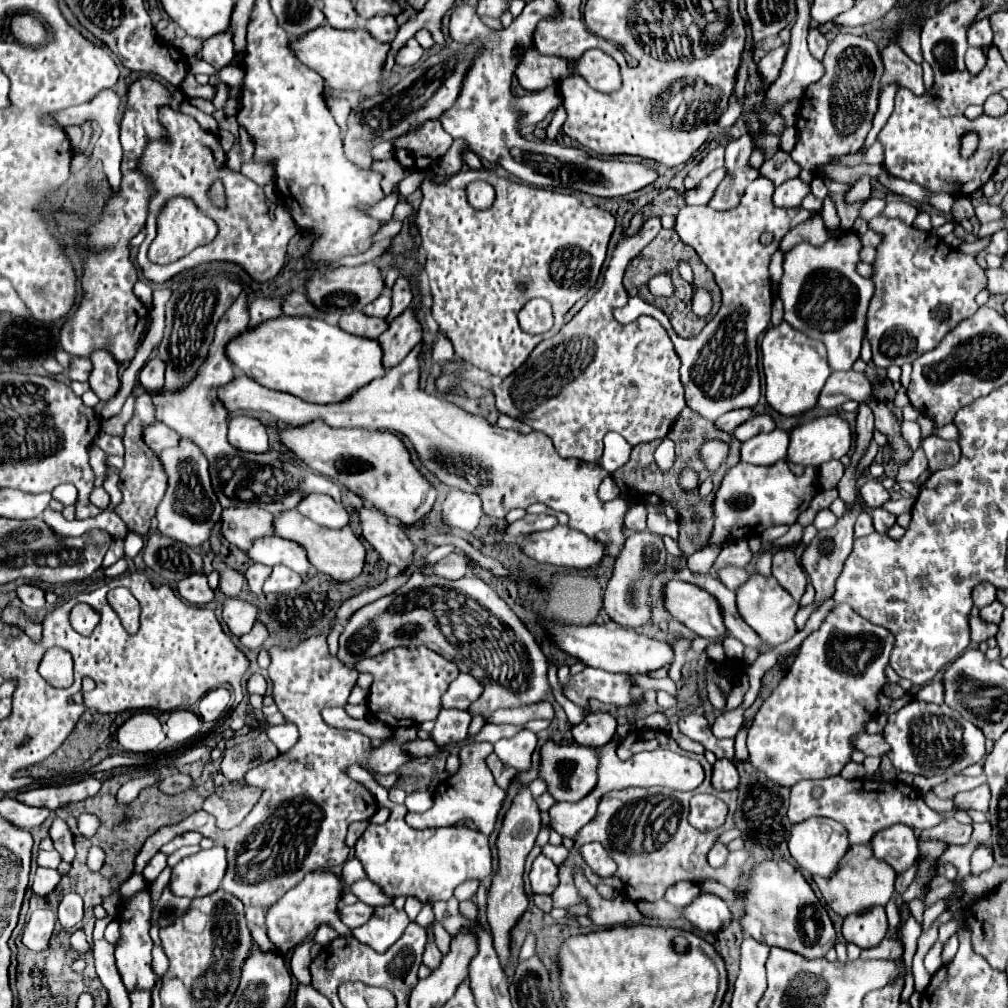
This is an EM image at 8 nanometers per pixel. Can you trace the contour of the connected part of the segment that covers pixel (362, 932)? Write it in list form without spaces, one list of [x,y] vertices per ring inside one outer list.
[[[379,906],[367,924],[353,930],[353,936],[375,952],[385,952],[403,936],[409,922],[411,920],[403,910],[397,910],[395,906]]]

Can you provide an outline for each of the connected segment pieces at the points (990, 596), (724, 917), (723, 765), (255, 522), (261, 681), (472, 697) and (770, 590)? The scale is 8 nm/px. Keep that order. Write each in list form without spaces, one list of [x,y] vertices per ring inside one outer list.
[[[979,584],[973,588],[973,604],[977,608],[985,608],[991,602],[995,602],[995,588],[991,584]]]
[[[701,894],[691,904],[681,910],[681,916],[687,918],[701,932],[719,932],[731,922],[731,912],[727,904],[715,894]]]
[[[719,758],[713,764],[713,776],[711,776],[711,784],[715,790],[733,790],[739,784],[739,776],[735,770],[735,764],[727,758]]]
[[[257,506],[225,508],[221,512],[221,534],[229,544],[247,550],[251,546],[251,540],[273,534],[271,520],[273,514]]]
[[[258,673],[250,675],[247,682],[247,691],[250,694],[257,694],[264,696],[267,689],[267,683],[265,678]]]
[[[459,674],[451,686],[447,688],[447,692],[441,698],[441,708],[459,708],[459,710],[467,710],[471,702],[475,702],[483,692],[483,686],[479,684],[479,680],[467,676],[467,674]]]
[[[753,572],[751,578],[745,584],[741,584],[735,594],[737,594],[737,610],[739,610],[739,614],[759,634],[759,638],[765,644],[777,646],[781,642],[787,642],[795,634],[793,616],[799,610],[799,606],[793,600],[793,596],[783,586],[779,586],[779,582],[773,576],[765,578],[759,572]]]

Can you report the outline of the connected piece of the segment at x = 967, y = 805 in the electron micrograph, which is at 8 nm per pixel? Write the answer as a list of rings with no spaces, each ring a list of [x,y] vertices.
[[[983,784],[971,792],[959,792],[955,794],[955,806],[959,810],[979,810],[987,812],[989,810],[989,786]]]

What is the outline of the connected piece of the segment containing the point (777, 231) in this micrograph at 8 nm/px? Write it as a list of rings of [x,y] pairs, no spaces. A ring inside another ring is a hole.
[[[759,176],[757,180],[753,180],[747,186],[747,192],[741,198],[741,204],[733,210],[727,212],[717,212],[713,208],[693,208],[693,206],[685,206],[679,210],[677,214],[677,224],[675,224],[675,232],[679,234],[679,238],[683,240],[683,244],[695,248],[695,252],[699,254],[699,258],[703,260],[703,264],[713,272],[715,282],[721,288],[721,308],[719,312],[707,322],[707,326],[703,328],[699,338],[693,340],[683,340],[675,334],[675,330],[669,324],[669,318],[663,310],[647,304],[645,300],[639,298],[631,298],[629,304],[625,308],[615,310],[615,318],[621,324],[629,324],[635,320],[635,316],[653,316],[655,320],[661,322],[661,326],[669,332],[671,342],[675,346],[675,352],[681,358],[681,382],[685,388],[685,400],[687,406],[699,414],[703,414],[709,420],[717,420],[721,414],[737,410],[737,408],[753,408],[759,400],[759,370],[757,370],[757,340],[759,336],[769,328],[771,324],[771,304],[773,304],[773,294],[771,294],[771,278],[769,275],[769,260],[775,254],[779,240],[795,226],[799,226],[801,222],[809,220],[811,214],[805,208],[777,208],[771,202],[773,196],[774,185],[765,176]],[[771,232],[773,234],[773,242],[769,246],[763,246],[759,242],[761,234]]]

